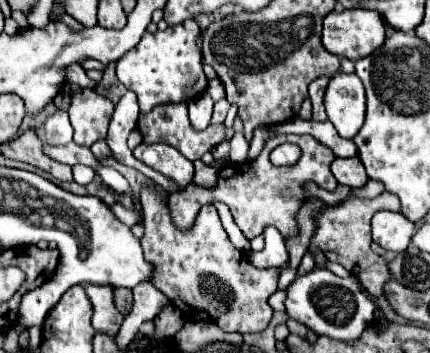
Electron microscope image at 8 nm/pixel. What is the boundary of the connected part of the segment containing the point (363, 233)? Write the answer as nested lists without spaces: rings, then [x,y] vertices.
[[[384,191],[374,199],[362,199],[362,197],[350,195],[348,199],[344,199],[338,205],[324,205],[324,207],[320,207],[320,211],[314,217],[316,231],[310,241],[310,245],[320,249],[330,261],[340,263],[354,277],[358,277],[360,283],[376,297],[384,297],[384,283],[388,279],[392,279],[392,275],[386,267],[386,261],[370,249],[370,243],[372,243],[370,219],[374,217],[376,211],[382,211],[382,209],[400,211],[400,199],[396,199],[396,195]]]

